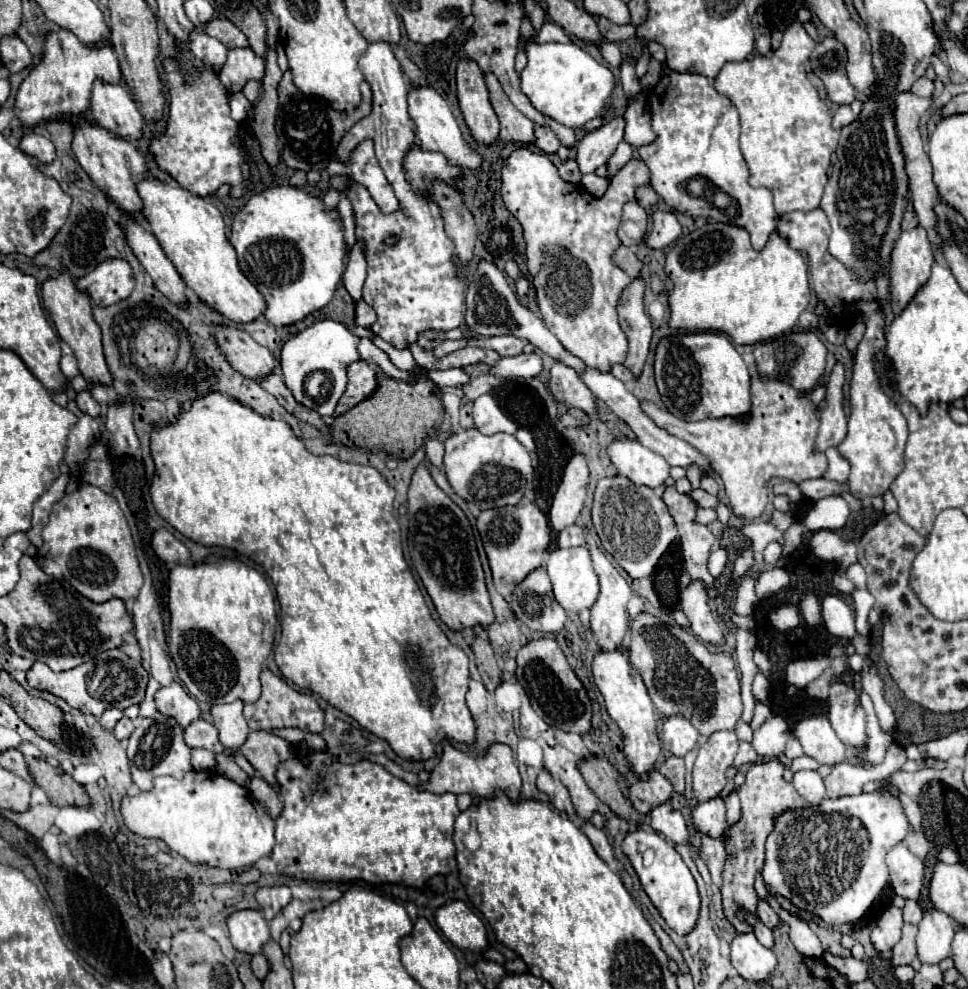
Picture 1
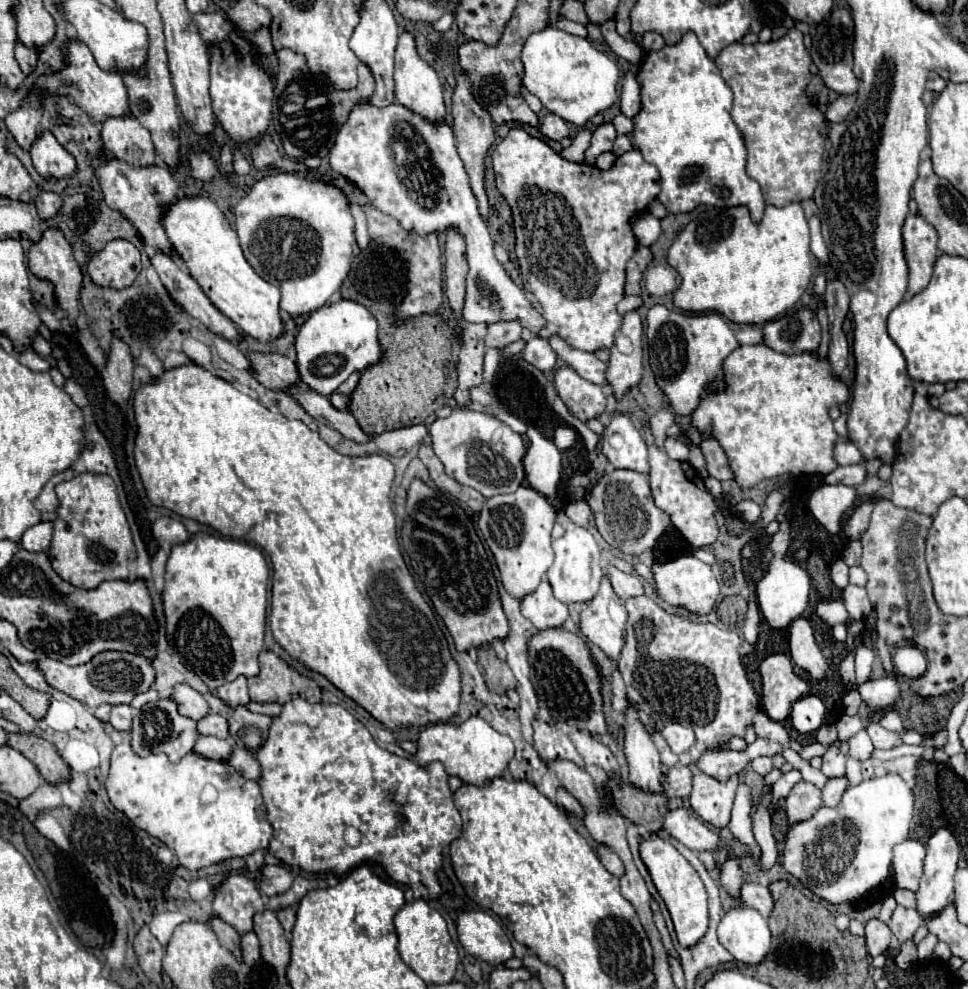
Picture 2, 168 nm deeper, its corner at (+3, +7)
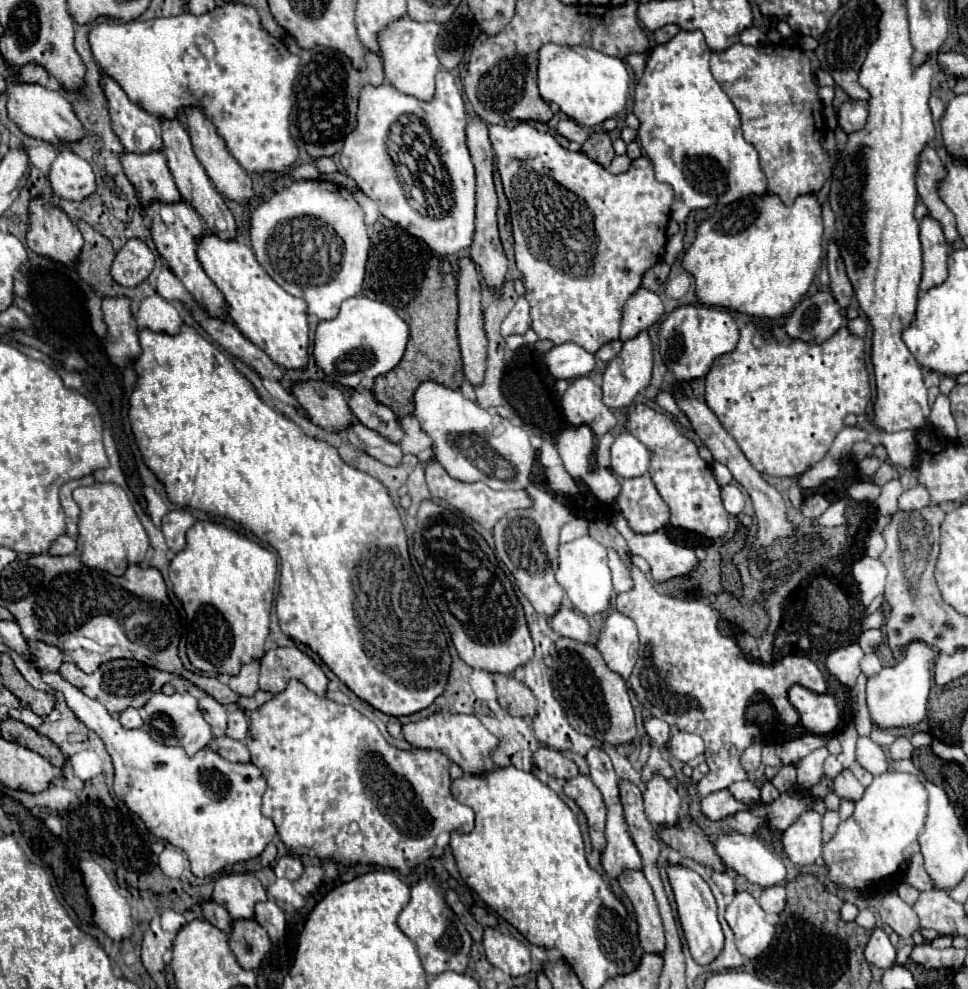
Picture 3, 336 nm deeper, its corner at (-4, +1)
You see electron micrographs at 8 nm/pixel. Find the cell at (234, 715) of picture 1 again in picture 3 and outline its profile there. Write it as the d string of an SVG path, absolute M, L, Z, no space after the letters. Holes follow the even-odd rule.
M253 659L253 663L247 663L245 667L241 667L241 671L237 675L231 675L229 677L229 687L239 693L239 695L253 695L259 685L257 685L257 679L259 679L259 659Z

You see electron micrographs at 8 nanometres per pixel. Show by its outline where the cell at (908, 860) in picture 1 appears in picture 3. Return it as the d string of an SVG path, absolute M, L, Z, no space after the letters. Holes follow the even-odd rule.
M915 853L911 857L909 871L907 871L907 883L919 891L931 891L933 889L933 881L929 879L927 871L923 869L923 855L921 853Z

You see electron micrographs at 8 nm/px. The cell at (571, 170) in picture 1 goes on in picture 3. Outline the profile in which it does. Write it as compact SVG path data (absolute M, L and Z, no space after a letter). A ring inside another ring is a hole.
M599 131L599 133L593 133L585 143L583 143L583 149L581 149L585 155L589 155L593 161L597 161L599 165L603 165L605 169L611 165L611 159L615 157L613 153L613 145L611 145L611 139L609 139L609 133L607 131Z

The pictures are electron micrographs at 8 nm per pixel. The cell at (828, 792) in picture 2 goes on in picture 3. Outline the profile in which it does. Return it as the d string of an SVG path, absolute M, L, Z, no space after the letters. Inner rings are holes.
M827 811L823 817L823 843L827 843L837 833L837 825L839 825L839 813Z

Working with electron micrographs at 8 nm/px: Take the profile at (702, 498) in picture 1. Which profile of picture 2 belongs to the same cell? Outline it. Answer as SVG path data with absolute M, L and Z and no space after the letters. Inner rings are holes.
M692 445L690 447L690 459L688 459L688 463L700 473L700 477L702 479L708 479L708 471L706 471L706 463L704 463L704 455L702 455L702 451L696 447L696 445Z

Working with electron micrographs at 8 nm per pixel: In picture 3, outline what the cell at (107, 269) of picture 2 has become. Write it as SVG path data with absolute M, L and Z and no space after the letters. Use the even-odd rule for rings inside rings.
M129 239L117 253L111 275L119 285L135 287L149 277L155 267L155 255L141 239Z

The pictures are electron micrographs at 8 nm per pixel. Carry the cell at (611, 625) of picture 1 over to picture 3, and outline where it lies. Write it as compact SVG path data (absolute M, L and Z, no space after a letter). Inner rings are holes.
M619 613L607 617L605 629L597 641L597 649L603 655L611 671L629 679L637 661L637 629L635 623Z

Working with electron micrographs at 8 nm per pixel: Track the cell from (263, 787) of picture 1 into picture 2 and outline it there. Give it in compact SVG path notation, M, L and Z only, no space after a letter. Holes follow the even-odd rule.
M234 747L228 763L234 765L234 769L238 769L238 773L242 773L242 777L250 777L252 781L258 783L258 777L262 775L262 769L260 769L256 757L252 757L252 753L248 753L246 749Z

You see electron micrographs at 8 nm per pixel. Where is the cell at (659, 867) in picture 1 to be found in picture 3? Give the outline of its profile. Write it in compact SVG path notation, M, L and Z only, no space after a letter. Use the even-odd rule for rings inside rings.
M669 865L667 875L669 875L669 881L671 881L673 893L675 893L679 921L681 921L681 927L683 927L683 933L685 933L691 957L699 965L709 965L723 951L723 943L725 943L723 929L721 929L719 921L717 921L715 897L711 893L709 885L693 869L687 869L683 865Z

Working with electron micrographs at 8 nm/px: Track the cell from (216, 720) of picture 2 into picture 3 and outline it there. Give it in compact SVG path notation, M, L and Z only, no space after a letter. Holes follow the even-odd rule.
M241 709L229 711L229 723L227 723L225 735L233 737L233 739L237 739L237 741L245 741L247 729L249 729L249 723L247 723L245 711L241 711Z

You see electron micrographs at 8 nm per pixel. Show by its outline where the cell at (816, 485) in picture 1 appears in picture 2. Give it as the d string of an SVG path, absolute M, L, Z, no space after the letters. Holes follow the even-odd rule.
M846 465L836 467L832 473L824 477L826 485L860 485L866 479L866 467L860 465Z

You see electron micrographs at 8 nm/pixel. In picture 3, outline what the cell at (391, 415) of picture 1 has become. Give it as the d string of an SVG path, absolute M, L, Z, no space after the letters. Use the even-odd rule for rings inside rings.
M379 217L375 221L375 225L369 229L369 237L371 251L363 293L391 303L411 327L403 359L395 369L377 377L373 389L375 399L391 407L401 419L403 415L413 413L411 393L423 381L433 379L445 387L457 389L465 379L457 341L457 277L449 261L439 259L421 239L409 235L387 217Z

